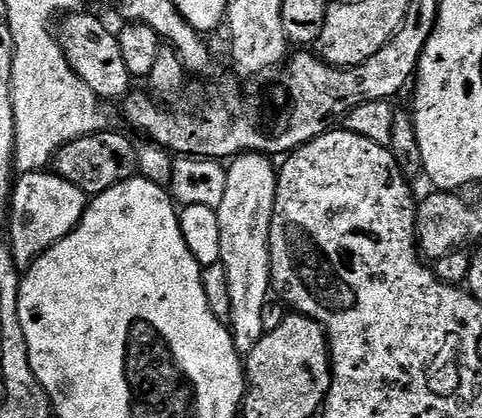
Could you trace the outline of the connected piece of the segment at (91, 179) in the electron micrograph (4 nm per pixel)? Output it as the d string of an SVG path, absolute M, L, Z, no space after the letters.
M99 132L64 144L54 153L52 170L63 178L67 187L80 188L88 196L97 196L108 192L116 184L126 182L139 173L138 146L133 137L125 138L122 134Z

